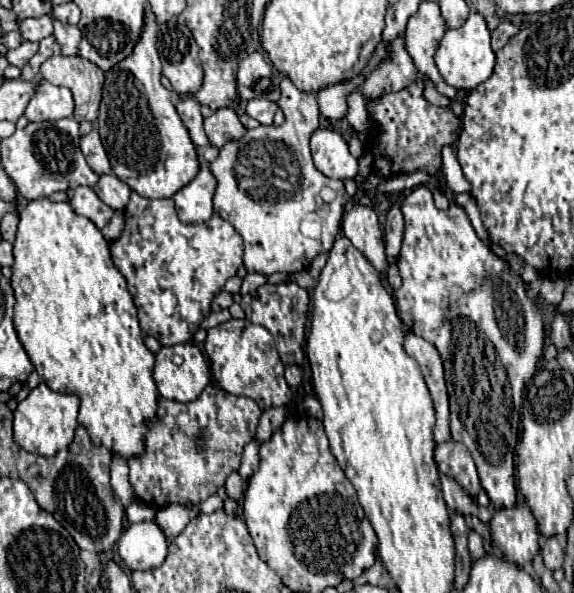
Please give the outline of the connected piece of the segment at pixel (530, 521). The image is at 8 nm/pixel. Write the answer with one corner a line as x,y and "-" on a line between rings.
527,505
497,509
489,523
493,545
507,561
525,567
539,553
539,529

